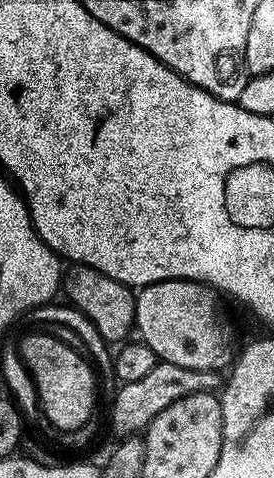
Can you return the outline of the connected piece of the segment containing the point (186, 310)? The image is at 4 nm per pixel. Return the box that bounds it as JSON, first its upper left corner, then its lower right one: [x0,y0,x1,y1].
[135,279,237,372]

